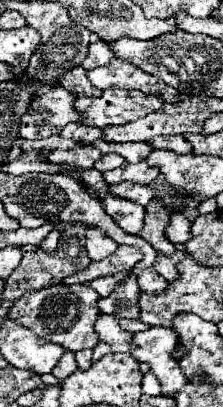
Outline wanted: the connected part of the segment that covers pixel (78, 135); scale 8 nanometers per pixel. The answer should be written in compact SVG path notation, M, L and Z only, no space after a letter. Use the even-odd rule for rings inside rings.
M75 122L75 124L67 124L67 128L61 132L61 136L71 138L71 140L81 142L81 144L91 144L93 140L103 138L103 132L99 128L91 128L91 126L85 126L81 122Z

